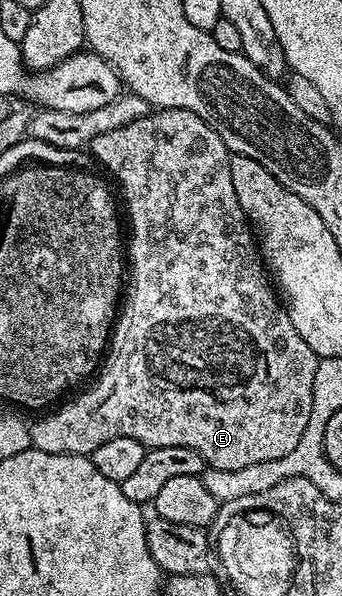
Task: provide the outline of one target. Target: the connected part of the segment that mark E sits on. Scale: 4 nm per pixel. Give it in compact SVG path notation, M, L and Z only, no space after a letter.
M166 107L164 109L150 110L149 114L139 117L139 121L131 121L131 125L123 125L123 129L111 129L111 133L103 133L103 137L95 137L95 141L91 144L91 152L92 151L94 157L117 178L117 183L121 186L121 195L125 198L125 207L129 210L129 223L127 219L127 286L123 291L123 302L120 304L117 312L117 317L109 336L107 350L103 355L103 362L100 364L95 378L84 390L77 393L82 393L82 395L74 394L72 396L74 399L71 400L70 403L62 402L60 406L53 409L58 409L58 411L50 410L48 413L45 413L50 413L50 415L45 415L42 419L37 419L35 421L32 420L29 429L29 441L32 450L42 451L43 453L84 455L89 457L92 456L95 449L99 449L99 445L111 441L111 437L135 437L135 441L144 443L146 448L149 449L155 447L170 447L171 445L179 445L183 449L195 449L195 453L199 453L199 457L203 457L206 464L215 469L247 469L251 465L259 465L263 461L275 461L279 457L287 457L287 453L291 453L291 449L295 449L295 445L299 445L299 437L303 437L303 429L307 429L307 421L311 418L315 369L317 368L319 360L316 353L311 349L311 345L307 345L307 341L303 341L303 337L299 337L299 333L295 333L295 325L291 325L289 312L283 306L282 300L279 298L278 292L271 282L271 275L265 266L265 260L261 257L259 244L249 226L248 219L245 218L243 209L239 205L239 197L235 197L235 185L231 185L231 161L229 160L231 152L229 146L222 141L219 137L219 133L215 133L215 129L211 129L202 119L195 117L195 113L191 113L187 109L171 109L170 107Z

